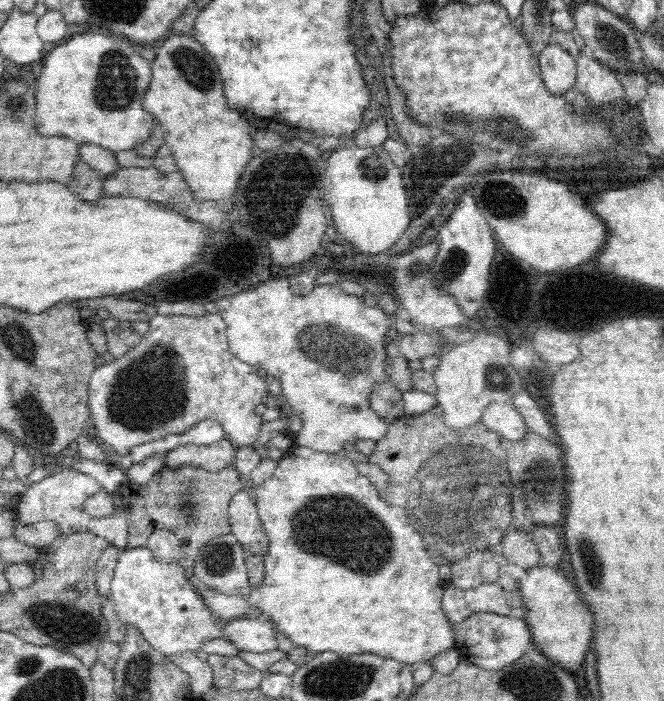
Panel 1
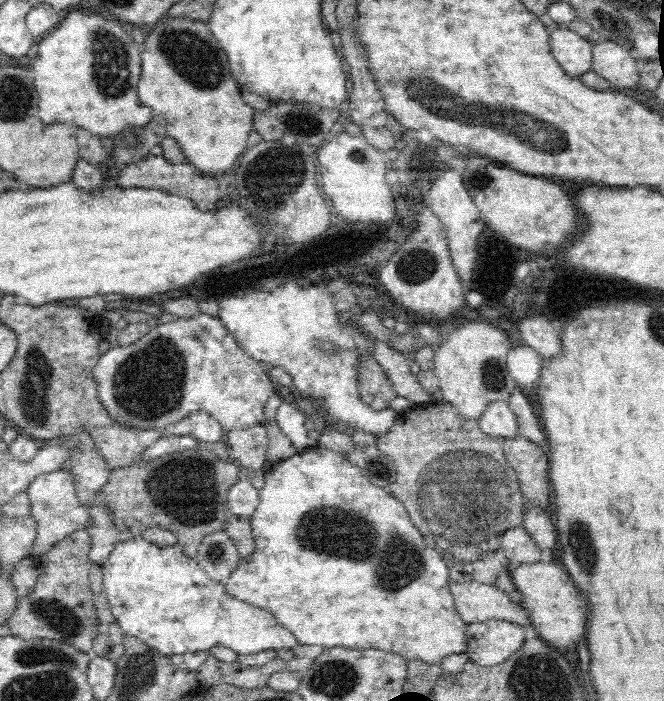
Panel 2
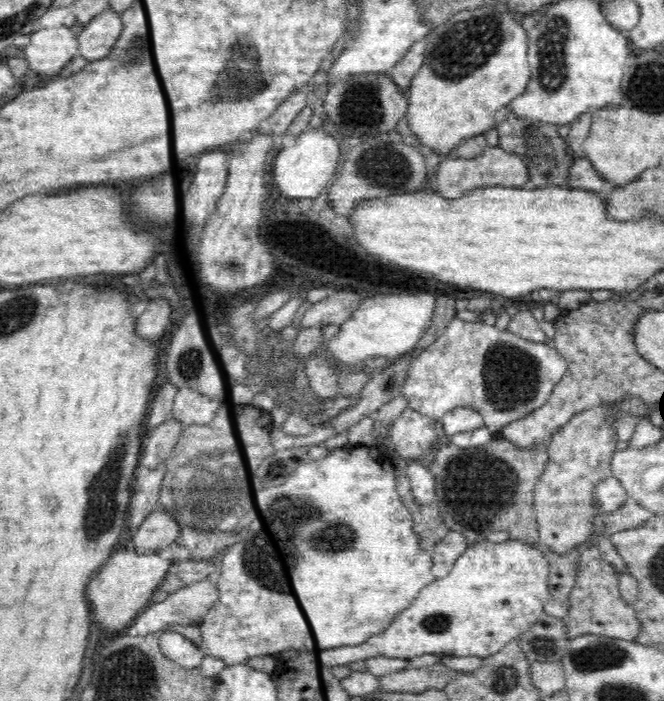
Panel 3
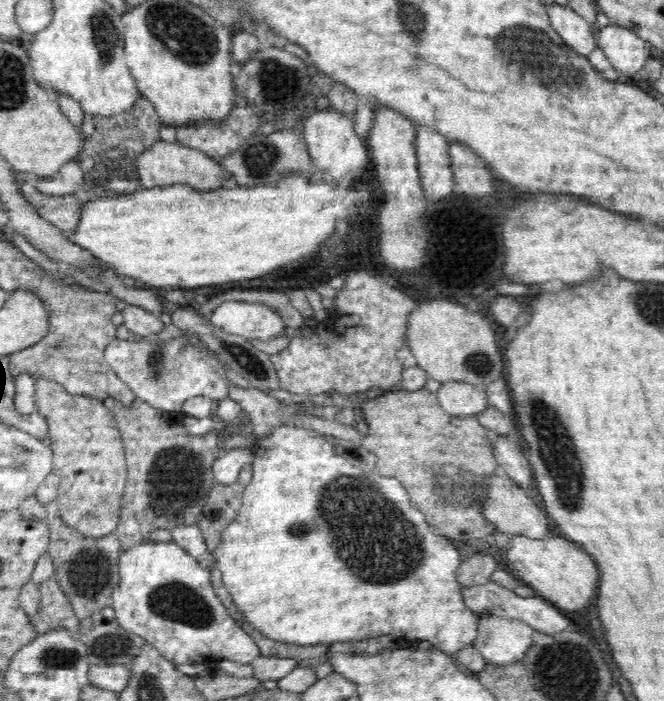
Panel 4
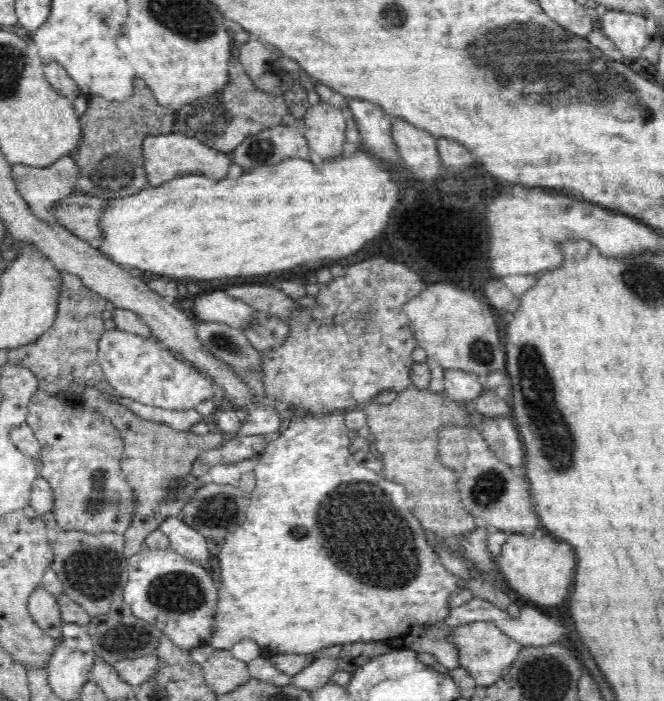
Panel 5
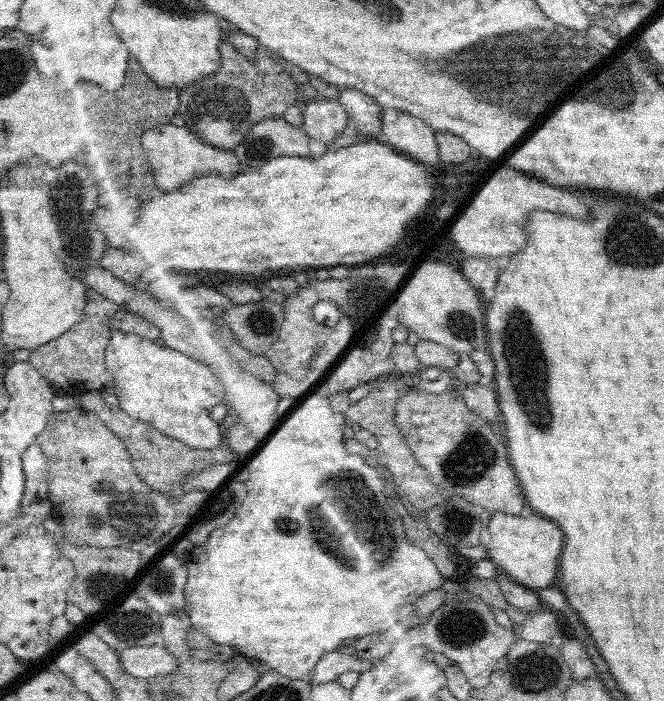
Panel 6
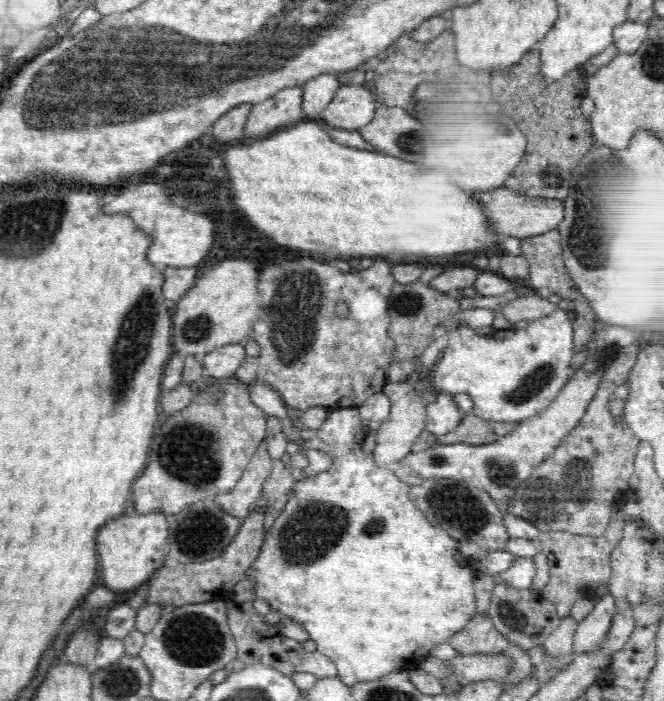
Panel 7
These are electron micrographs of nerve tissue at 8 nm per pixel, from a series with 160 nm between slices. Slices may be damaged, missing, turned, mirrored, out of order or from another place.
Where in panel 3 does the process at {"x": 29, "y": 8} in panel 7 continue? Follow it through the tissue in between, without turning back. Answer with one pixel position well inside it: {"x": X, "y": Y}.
{"x": 50, "y": 48}

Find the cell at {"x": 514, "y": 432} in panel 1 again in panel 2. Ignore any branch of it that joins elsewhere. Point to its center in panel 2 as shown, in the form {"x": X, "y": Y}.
{"x": 499, "y": 421}

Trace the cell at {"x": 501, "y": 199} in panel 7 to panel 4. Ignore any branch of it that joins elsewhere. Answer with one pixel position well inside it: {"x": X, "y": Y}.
{"x": 65, "y": 212}

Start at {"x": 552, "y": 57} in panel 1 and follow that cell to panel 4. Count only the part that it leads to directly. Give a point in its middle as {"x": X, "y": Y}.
{"x": 573, "y": 29}

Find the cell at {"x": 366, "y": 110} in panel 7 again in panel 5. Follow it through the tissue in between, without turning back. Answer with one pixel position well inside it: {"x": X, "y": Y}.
{"x": 325, "y": 126}

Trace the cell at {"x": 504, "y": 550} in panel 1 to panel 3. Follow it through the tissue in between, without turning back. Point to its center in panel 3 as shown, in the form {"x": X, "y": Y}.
{"x": 157, "y": 531}

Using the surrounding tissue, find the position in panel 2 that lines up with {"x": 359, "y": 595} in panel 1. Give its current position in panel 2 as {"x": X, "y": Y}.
{"x": 362, "y": 591}

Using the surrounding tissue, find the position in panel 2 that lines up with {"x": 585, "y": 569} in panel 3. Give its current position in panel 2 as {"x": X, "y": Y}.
{"x": 73, "y": 568}

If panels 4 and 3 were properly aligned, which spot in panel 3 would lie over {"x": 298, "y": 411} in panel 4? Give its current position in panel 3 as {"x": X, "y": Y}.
{"x": 349, "y": 419}

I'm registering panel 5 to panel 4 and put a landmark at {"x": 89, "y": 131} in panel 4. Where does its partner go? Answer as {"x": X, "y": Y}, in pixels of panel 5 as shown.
{"x": 90, "y": 128}

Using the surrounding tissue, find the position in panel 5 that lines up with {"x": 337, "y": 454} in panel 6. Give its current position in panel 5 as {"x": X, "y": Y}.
{"x": 350, "y": 469}

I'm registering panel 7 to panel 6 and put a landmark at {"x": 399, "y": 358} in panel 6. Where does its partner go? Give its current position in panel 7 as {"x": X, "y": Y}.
{"x": 250, "y": 374}

